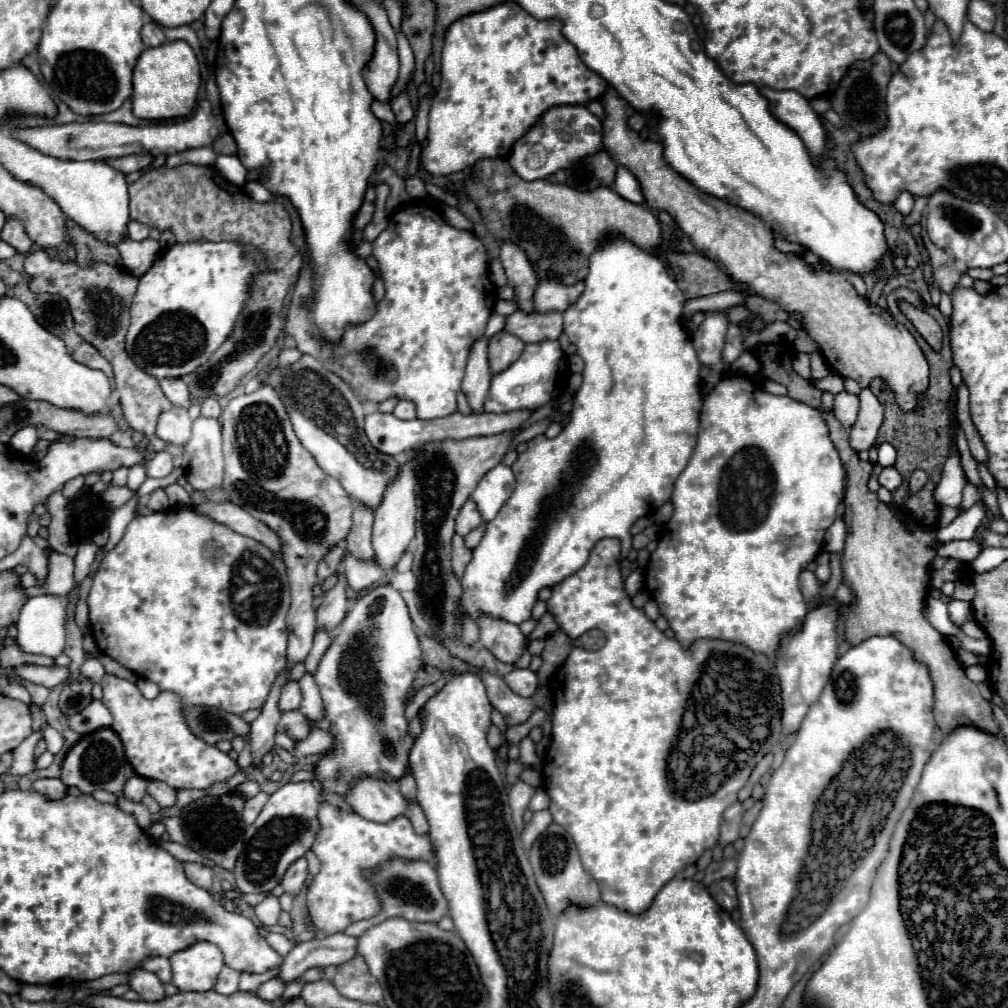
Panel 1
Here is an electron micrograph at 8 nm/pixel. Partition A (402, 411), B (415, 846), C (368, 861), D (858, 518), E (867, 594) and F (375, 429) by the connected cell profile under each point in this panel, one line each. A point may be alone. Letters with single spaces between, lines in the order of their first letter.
A
B C
D E
F

